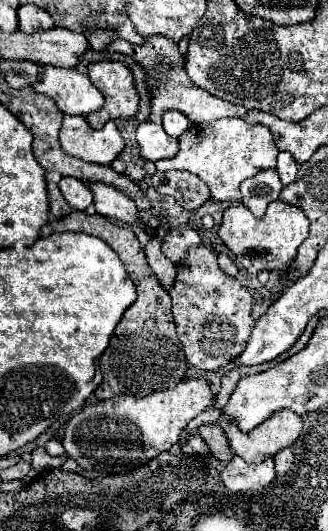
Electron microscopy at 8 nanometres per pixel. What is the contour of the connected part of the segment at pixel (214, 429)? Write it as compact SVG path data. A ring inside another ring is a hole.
M210 423L210 425L204 425L198 429L198 433L202 435L202 439L206 441L206 445L212 449L214 457L222 463L228 463L232 459L232 451L228 447L228 441L226 441L226 435L222 431L222 427L218 423Z

